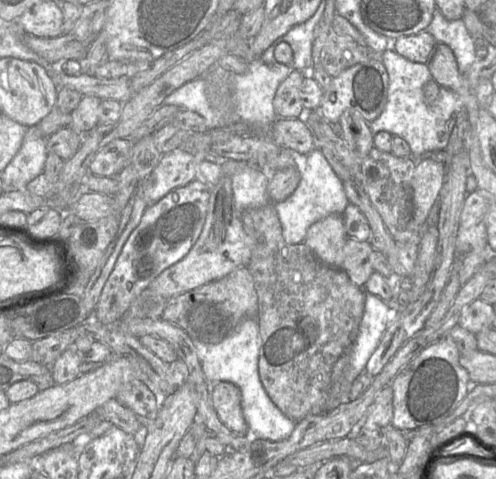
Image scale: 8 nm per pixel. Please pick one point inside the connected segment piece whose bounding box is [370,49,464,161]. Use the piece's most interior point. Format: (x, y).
(426, 128)

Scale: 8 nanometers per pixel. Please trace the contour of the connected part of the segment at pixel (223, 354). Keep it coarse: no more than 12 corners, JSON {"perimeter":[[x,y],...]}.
{"perimeter":[[244,319],[217,344],[193,340],[210,383],[241,392],[252,437],[278,442],[294,431],[258,372],[259,326]]}

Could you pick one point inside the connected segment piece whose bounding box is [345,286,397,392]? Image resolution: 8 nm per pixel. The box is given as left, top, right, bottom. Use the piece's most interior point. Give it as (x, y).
(377, 313)

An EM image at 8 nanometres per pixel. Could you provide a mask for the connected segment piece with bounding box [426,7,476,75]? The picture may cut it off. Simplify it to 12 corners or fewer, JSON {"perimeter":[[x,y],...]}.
{"perimeter":[[436,7],[426,32],[450,47],[462,75],[476,61],[475,41],[462,19]]}

